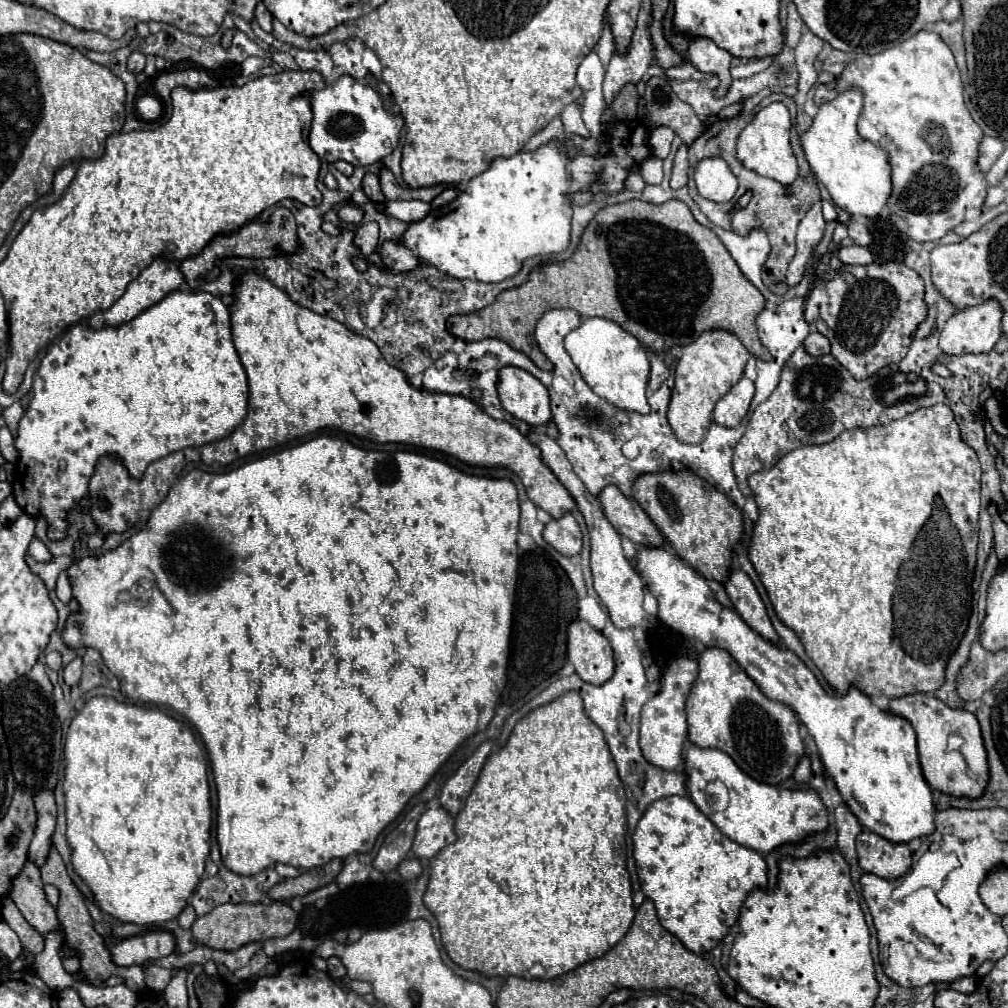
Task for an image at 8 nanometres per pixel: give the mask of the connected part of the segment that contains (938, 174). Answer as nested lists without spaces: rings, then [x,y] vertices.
[[[919,31],[907,41],[877,55],[863,55],[845,67],[837,77],[835,89],[819,85],[815,105],[829,101],[829,95],[839,95],[847,87],[863,87],[865,107],[859,117],[859,135],[887,151],[893,167],[893,191],[889,197],[889,217],[895,227],[913,241],[937,241],[955,225],[961,223],[961,213],[983,209],[987,197],[987,181],[977,167],[977,147],[983,139],[981,127],[969,115],[963,103],[963,83],[949,47],[933,31]]]

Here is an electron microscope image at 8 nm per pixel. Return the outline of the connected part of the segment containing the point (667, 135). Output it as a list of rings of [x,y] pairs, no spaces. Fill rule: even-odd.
[[[659,127],[655,131],[655,155],[665,159],[669,155],[669,149],[671,149],[671,141],[675,137],[675,131],[669,129],[669,127]]]

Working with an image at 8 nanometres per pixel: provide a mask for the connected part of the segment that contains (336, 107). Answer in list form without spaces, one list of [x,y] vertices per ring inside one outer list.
[[[343,75],[333,85],[309,93],[313,123],[309,133],[309,145],[327,163],[347,161],[353,167],[369,167],[387,155],[399,143],[399,133],[403,129],[403,119],[389,115],[383,109],[383,101],[369,85],[359,83],[357,79]]]

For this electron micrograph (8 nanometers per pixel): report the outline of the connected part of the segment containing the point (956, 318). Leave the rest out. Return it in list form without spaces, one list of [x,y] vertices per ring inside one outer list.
[[[995,299],[957,311],[941,331],[939,347],[947,355],[987,353],[1003,335],[1001,319],[1003,309]]]

